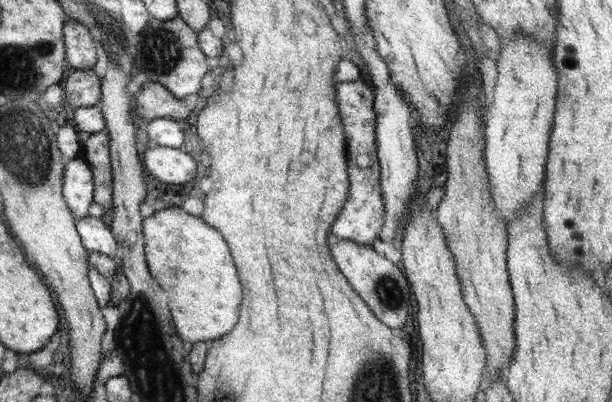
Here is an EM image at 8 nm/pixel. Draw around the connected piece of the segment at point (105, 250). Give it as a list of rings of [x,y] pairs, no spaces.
[[[85,216],[76,221],[76,229],[81,237],[83,246],[88,251],[105,254],[107,257],[115,257],[119,247],[115,241],[115,235],[111,227],[107,226],[101,218]]]

